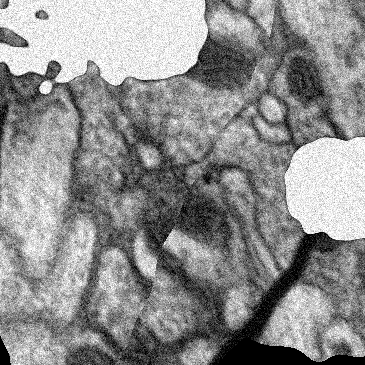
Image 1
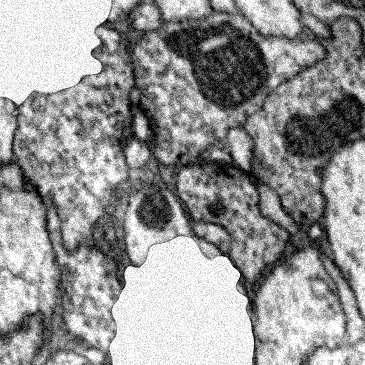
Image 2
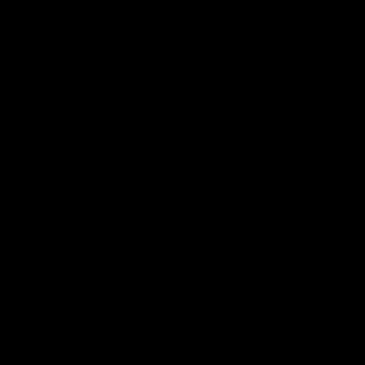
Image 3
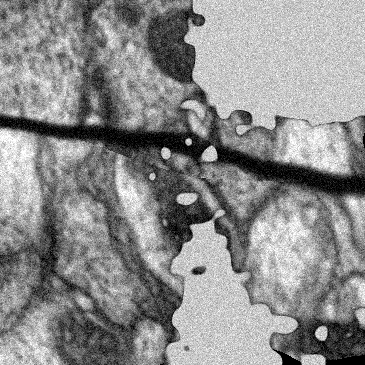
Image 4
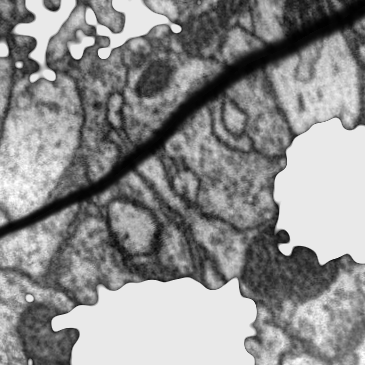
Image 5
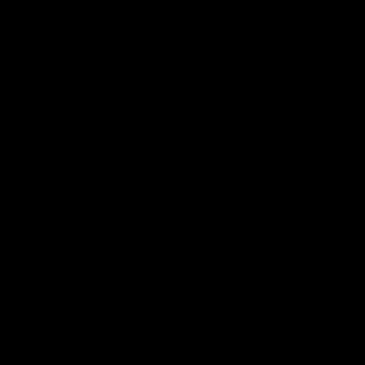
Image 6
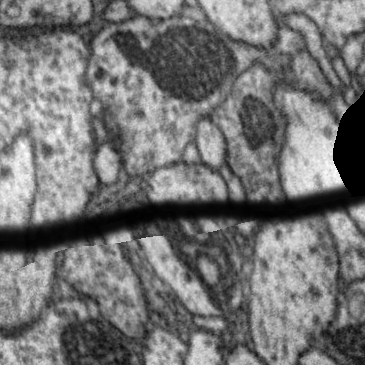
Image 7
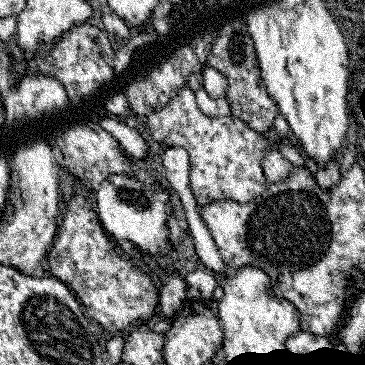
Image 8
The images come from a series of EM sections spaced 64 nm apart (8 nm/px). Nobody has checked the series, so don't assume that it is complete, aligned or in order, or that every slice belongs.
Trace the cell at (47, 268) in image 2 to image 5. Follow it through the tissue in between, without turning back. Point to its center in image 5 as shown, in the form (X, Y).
(42, 132)

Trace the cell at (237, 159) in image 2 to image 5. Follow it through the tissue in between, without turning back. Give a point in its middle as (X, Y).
(234, 120)

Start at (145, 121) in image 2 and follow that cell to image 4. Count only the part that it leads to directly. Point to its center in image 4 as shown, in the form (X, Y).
(94, 100)

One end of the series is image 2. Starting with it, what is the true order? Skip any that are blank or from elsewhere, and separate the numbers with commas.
2, 4, 7, 1, 8, 5

